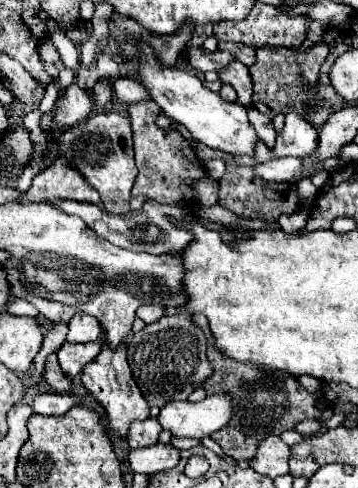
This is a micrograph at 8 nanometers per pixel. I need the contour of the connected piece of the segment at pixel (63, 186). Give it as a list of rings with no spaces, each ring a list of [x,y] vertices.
[[[55,160],[49,168],[35,176],[35,188],[29,188],[29,194],[35,190],[35,202],[55,202],[55,200],[77,200],[99,204],[99,194],[95,188],[85,184],[83,176],[75,172],[75,168],[67,168],[63,160]]]

